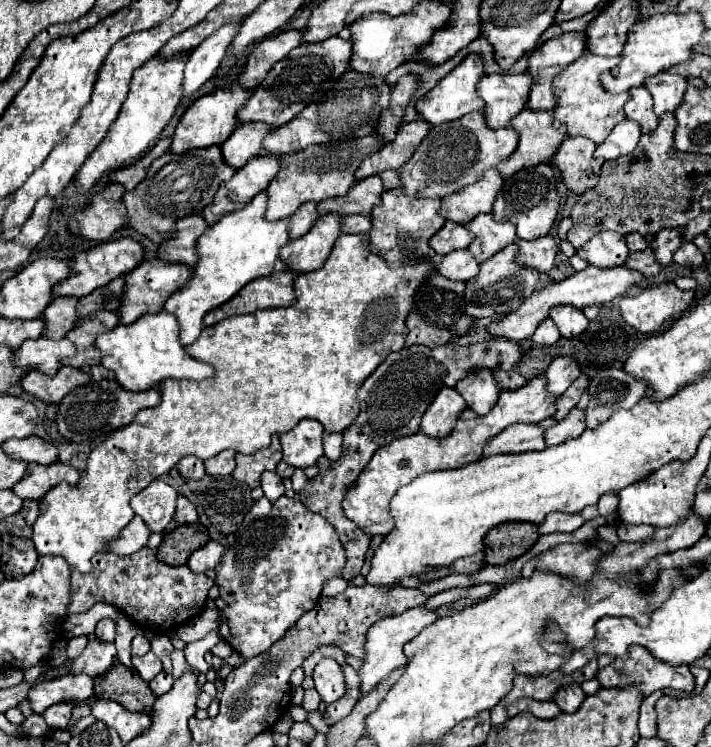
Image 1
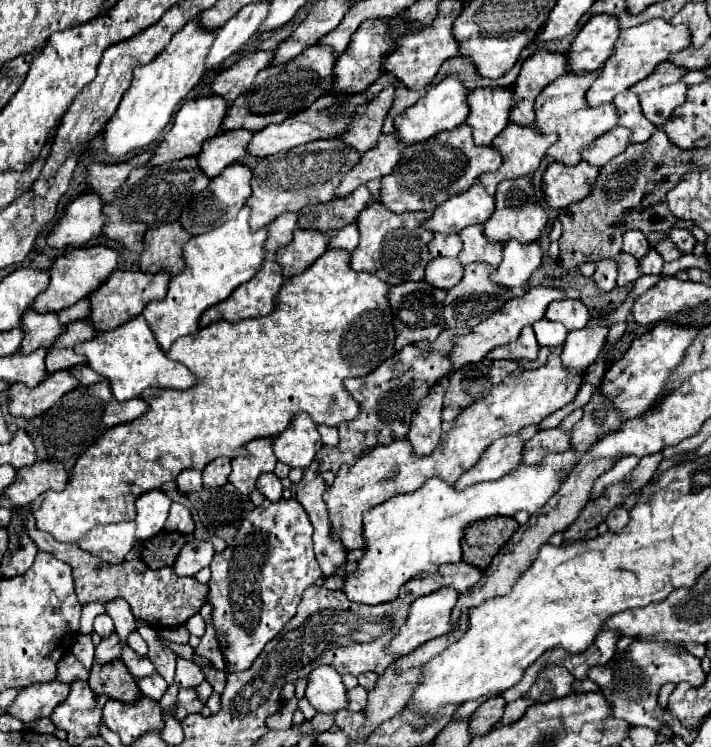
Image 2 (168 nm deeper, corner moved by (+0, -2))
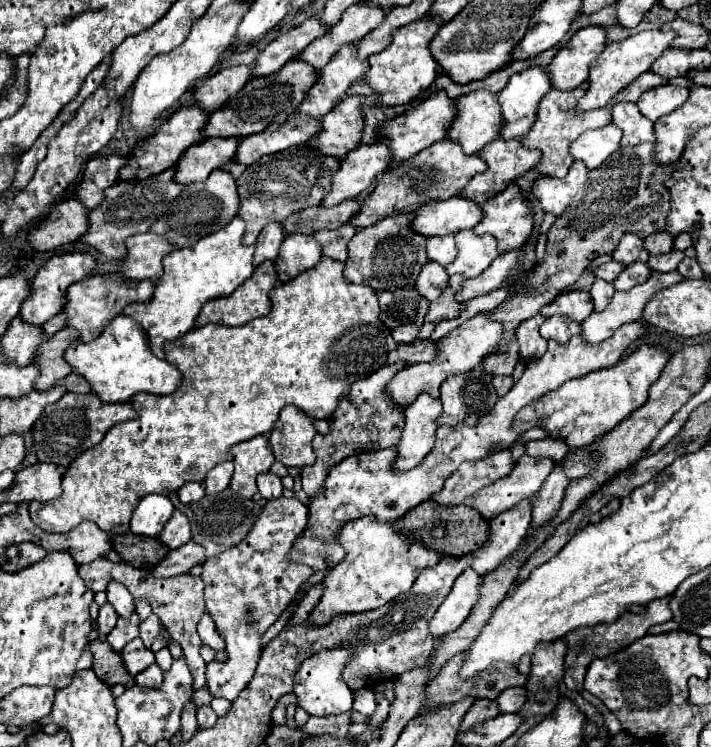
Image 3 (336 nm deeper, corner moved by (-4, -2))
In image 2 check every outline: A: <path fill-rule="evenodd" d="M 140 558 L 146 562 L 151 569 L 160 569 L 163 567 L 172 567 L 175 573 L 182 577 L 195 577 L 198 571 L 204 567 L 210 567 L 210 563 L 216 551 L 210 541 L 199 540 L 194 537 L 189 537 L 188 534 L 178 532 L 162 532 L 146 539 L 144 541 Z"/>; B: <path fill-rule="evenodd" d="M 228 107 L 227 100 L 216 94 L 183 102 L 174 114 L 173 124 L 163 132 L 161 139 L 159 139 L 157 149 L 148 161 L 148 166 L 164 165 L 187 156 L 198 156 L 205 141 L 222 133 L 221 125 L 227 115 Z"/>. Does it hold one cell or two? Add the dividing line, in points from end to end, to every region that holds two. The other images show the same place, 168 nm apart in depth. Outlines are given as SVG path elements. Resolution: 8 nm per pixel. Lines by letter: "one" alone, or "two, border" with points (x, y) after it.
A: two, border (189, 537), (172, 564), (173, 567)
B: one

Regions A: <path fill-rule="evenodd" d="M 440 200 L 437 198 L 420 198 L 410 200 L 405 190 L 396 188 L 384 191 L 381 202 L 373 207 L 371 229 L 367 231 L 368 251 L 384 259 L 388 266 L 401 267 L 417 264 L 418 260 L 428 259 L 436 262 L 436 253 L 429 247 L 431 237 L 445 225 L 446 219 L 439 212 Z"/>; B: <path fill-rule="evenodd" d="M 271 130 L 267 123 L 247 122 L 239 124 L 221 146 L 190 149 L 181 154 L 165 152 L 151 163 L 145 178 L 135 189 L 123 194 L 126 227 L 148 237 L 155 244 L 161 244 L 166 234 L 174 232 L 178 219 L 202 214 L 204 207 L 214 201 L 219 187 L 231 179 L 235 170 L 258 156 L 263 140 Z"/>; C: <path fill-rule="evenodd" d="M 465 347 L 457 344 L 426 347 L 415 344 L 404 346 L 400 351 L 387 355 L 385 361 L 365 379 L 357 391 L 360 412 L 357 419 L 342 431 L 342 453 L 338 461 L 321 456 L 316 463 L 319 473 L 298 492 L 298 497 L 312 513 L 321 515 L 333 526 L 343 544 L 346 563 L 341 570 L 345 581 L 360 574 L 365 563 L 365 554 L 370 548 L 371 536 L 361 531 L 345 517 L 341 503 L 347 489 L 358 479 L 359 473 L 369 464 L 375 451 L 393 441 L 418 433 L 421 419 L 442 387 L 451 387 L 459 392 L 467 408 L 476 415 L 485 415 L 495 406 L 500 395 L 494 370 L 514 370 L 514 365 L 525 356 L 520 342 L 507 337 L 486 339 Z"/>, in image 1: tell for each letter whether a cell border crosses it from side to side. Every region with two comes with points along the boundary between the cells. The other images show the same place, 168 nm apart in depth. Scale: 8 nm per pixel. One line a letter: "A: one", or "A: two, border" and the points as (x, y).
A: one
B: two, border (220, 146), (219, 148), (225, 162), (236, 169)
C: two, border (492, 371), (488, 367), (476, 367), (467, 373), (454, 387)

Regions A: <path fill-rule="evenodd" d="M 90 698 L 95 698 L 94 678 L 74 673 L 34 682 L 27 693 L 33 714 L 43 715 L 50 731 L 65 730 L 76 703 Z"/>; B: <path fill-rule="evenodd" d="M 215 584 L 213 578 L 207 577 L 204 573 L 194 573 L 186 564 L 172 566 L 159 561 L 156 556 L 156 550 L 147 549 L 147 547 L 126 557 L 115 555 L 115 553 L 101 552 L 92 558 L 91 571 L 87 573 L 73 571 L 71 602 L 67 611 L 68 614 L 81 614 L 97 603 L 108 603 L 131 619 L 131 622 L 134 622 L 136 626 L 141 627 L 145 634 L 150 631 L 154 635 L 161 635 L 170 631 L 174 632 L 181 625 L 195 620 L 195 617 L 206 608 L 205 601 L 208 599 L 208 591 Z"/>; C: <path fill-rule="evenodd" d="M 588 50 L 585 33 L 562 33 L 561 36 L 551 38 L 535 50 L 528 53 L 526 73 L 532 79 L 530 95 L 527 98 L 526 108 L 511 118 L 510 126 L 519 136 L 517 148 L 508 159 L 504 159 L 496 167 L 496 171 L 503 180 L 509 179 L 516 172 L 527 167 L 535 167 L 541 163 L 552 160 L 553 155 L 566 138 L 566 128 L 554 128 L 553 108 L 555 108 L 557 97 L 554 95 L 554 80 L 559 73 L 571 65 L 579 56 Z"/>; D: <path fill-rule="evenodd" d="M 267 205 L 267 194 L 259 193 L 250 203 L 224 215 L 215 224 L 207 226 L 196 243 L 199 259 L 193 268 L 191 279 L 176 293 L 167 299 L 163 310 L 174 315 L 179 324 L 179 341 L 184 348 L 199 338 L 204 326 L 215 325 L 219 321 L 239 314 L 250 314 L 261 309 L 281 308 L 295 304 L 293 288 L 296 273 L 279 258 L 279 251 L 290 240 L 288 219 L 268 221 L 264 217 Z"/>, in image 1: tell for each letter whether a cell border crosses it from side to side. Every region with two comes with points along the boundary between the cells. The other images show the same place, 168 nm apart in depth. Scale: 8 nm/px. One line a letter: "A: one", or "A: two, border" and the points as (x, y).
A: two, border (76, 702), (56, 702), (49, 706), (42, 714)
B: one
C: two, border (526, 108), (550, 108), (552, 110)
D: two, border (278, 258), (268, 275), (255, 278), (224, 303), (209, 310), (202, 318), (204, 325)

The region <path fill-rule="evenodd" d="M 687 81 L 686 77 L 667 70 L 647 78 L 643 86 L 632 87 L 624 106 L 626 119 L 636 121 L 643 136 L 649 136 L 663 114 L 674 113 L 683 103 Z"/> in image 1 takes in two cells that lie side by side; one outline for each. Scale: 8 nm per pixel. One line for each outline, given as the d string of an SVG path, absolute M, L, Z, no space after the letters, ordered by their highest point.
M670 70L661 71L658 75L647 78L643 86L652 97L653 112L660 118L665 113L674 113L684 101L687 90L687 78L673 74Z
M645 86L632 87L628 93L630 98L624 106L626 119L636 121L641 126L643 136L649 136L659 121L653 112L652 97Z

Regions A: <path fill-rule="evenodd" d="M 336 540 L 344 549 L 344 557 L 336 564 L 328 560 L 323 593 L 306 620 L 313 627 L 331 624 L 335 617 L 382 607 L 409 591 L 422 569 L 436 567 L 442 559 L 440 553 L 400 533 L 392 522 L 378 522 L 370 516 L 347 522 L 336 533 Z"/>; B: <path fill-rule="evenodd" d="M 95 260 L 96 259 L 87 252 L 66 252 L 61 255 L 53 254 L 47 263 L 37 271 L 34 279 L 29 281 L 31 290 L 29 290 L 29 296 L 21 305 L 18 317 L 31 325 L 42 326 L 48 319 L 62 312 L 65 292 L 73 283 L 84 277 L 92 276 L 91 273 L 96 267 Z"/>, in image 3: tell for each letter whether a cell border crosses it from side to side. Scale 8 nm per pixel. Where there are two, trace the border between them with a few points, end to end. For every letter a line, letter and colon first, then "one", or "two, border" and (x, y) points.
A: one
B: one

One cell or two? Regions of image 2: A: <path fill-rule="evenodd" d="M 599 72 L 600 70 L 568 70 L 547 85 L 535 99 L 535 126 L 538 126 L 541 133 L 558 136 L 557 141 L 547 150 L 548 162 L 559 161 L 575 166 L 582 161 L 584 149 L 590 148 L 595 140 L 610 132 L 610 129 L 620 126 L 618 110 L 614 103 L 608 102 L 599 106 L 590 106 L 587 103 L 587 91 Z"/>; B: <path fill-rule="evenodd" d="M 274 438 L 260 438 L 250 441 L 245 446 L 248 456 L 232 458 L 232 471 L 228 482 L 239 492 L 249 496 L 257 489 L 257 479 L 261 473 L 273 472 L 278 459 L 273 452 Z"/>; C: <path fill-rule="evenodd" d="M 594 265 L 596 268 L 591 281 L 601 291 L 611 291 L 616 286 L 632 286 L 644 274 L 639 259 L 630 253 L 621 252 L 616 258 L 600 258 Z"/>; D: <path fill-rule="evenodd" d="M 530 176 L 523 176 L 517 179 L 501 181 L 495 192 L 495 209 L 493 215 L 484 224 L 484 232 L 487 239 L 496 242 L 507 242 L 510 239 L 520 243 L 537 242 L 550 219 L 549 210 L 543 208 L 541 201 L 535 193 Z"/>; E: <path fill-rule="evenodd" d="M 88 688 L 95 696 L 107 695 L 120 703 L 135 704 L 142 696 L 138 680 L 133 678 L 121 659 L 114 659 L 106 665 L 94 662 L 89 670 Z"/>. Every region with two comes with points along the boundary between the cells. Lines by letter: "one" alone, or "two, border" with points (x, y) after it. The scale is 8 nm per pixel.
A: one
B: one
C: two, border (616, 258), (617, 272), (616, 285)
D: one
E: one

